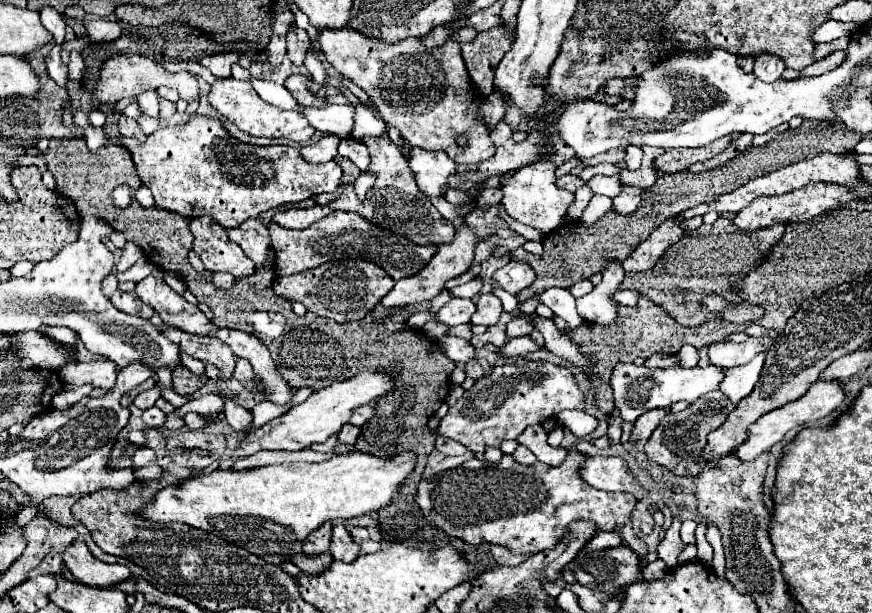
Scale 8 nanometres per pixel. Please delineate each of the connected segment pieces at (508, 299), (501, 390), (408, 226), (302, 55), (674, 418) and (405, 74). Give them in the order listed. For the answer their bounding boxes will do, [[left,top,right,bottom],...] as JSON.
[[494,287,530,317],[434,359,584,453],[272,135,454,245],[286,27,310,65],[646,391,734,477],[318,27,496,163]]

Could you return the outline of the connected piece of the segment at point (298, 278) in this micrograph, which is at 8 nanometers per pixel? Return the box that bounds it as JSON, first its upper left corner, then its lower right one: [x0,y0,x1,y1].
[272,259,394,323]

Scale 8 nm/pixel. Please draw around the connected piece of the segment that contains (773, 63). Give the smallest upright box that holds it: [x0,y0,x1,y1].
[752,53,786,81]

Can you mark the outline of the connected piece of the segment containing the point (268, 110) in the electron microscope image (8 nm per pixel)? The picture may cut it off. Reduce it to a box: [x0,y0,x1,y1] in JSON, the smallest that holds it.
[208,77,316,143]

